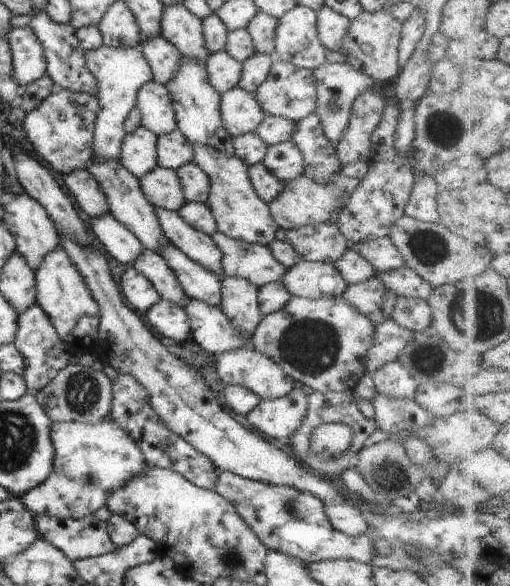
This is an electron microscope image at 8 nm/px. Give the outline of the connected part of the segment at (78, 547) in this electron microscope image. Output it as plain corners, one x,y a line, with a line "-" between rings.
36,515
35,524
39,536
63,552
72,563
116,549
107,534
106,523
93,515
80,519

